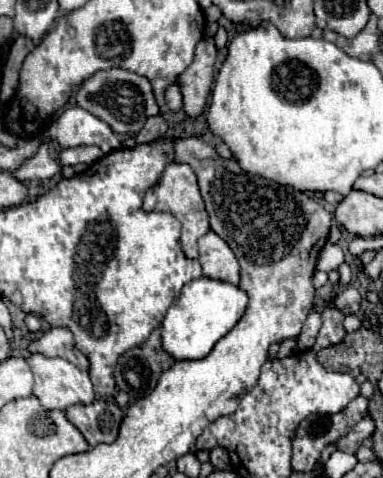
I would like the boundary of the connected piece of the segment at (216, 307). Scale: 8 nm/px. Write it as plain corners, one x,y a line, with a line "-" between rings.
208,277
194,279
182,287
178,301
168,309
162,321
162,349
176,361
204,359
212,347
238,323
246,311
248,297
240,287

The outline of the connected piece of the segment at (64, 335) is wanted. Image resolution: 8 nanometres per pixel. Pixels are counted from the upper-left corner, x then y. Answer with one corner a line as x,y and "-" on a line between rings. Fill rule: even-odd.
52,327
28,345
30,353
42,353
44,357
62,357
82,371
88,371
88,359
74,347
74,339
68,327

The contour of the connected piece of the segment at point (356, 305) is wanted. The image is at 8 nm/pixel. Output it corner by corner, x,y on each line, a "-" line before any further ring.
346,287
344,291
340,291
340,295
336,295
334,307
342,313
356,313
360,309
360,301
360,293
354,287

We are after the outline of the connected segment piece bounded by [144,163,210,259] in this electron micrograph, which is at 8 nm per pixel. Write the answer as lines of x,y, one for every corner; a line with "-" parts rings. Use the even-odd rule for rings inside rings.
182,163
166,165
156,187
150,189
144,197
144,211
172,213
182,223
182,253
188,259
198,259
198,239
210,231
210,221
196,183
196,175
188,165
182,165

